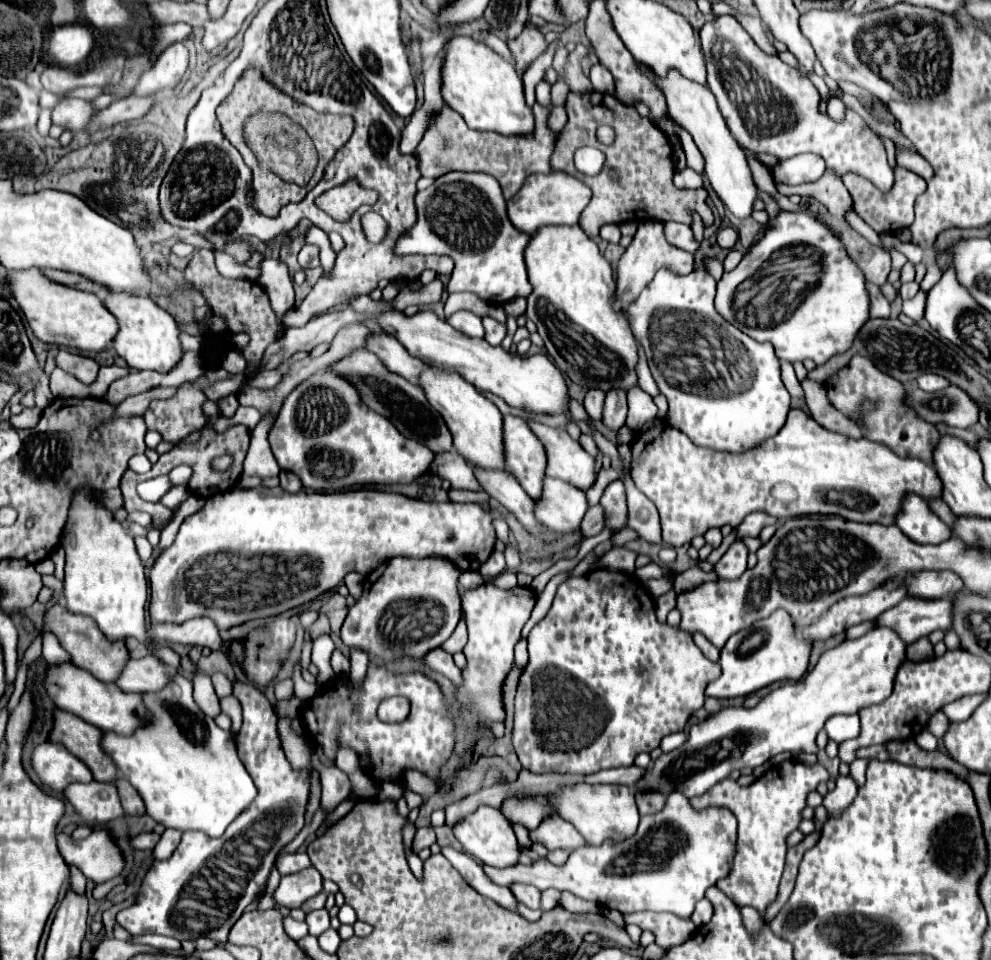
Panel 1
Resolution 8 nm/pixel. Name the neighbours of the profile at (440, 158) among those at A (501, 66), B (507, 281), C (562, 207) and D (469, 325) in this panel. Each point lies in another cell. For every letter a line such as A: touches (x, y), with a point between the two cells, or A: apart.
A: touches (493, 131)
B: touches (478, 172)
C: touches (526, 180)
D: apart

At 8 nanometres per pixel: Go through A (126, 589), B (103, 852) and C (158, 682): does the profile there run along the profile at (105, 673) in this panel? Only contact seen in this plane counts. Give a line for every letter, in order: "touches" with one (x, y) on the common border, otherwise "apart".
A: touches (94, 622)
B: apart
C: touches (123, 670)

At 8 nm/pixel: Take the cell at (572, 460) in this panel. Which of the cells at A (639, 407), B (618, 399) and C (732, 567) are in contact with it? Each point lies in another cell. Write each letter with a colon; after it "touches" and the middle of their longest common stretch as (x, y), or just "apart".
A: apart
B: apart
C: apart

